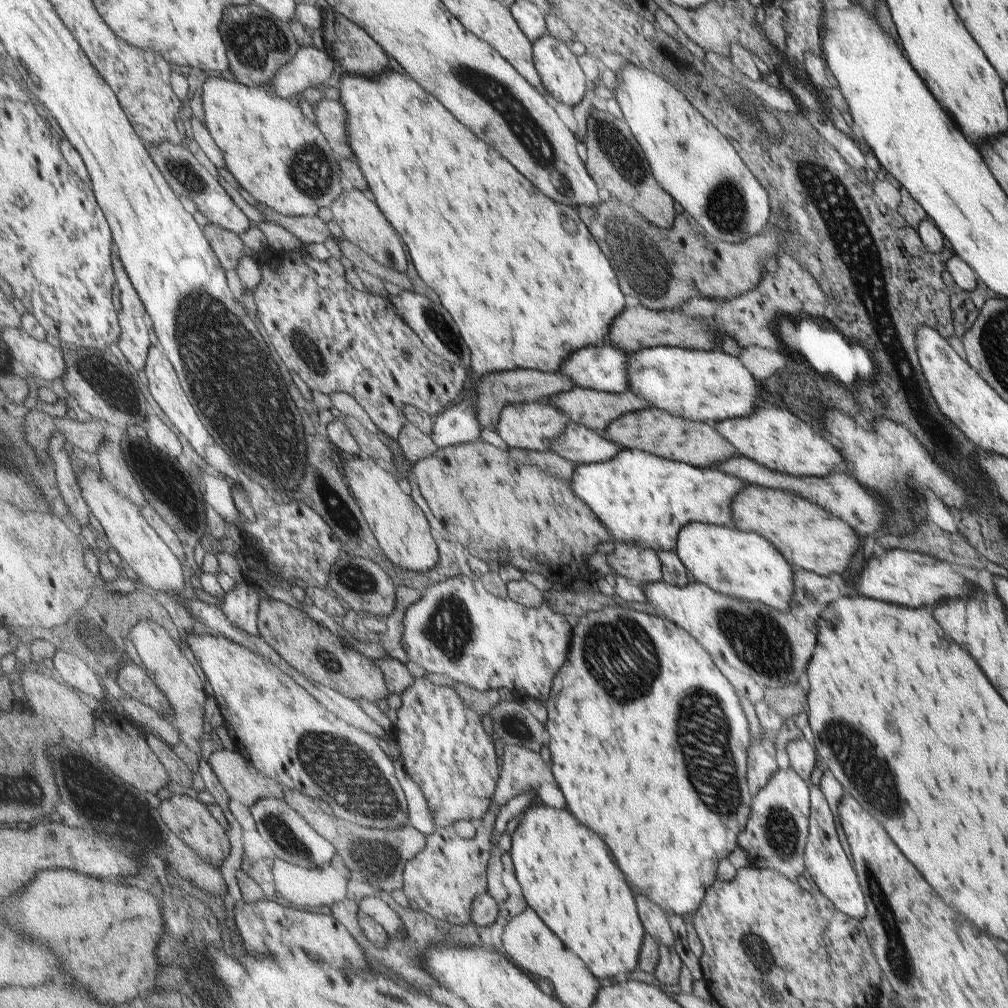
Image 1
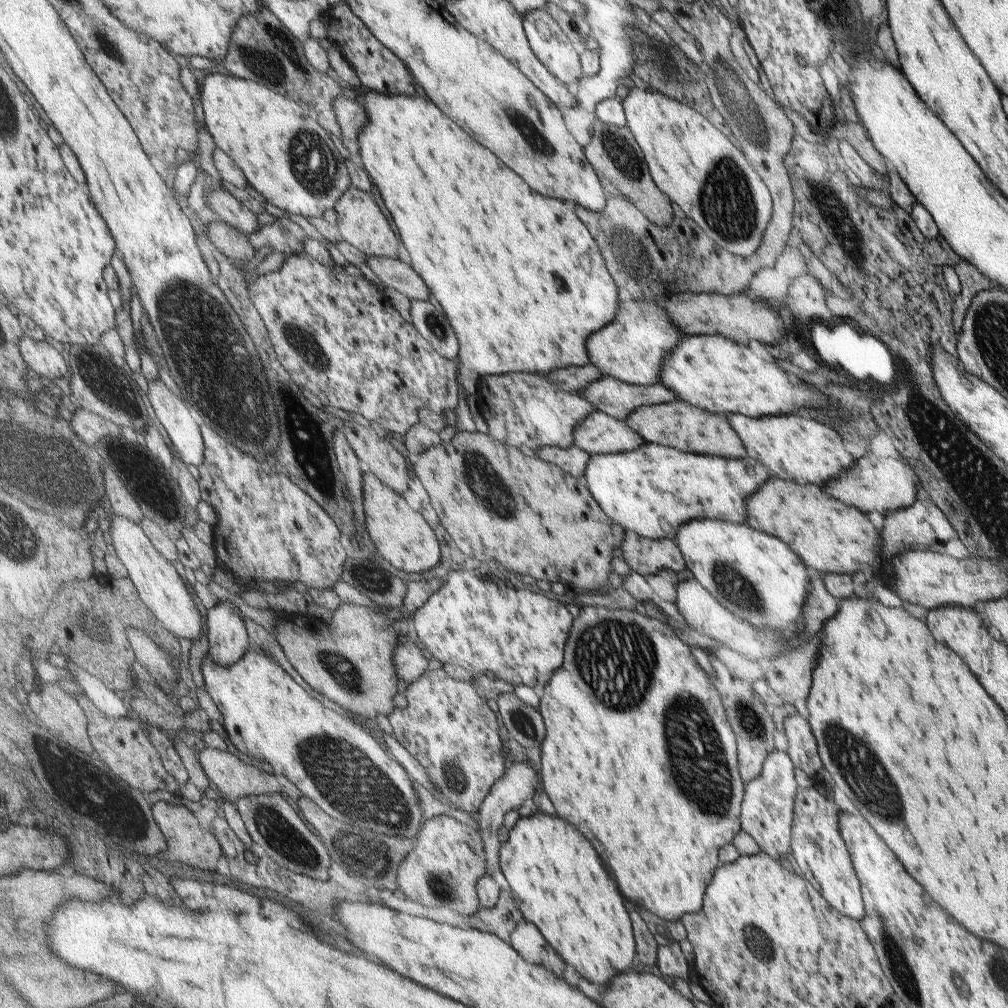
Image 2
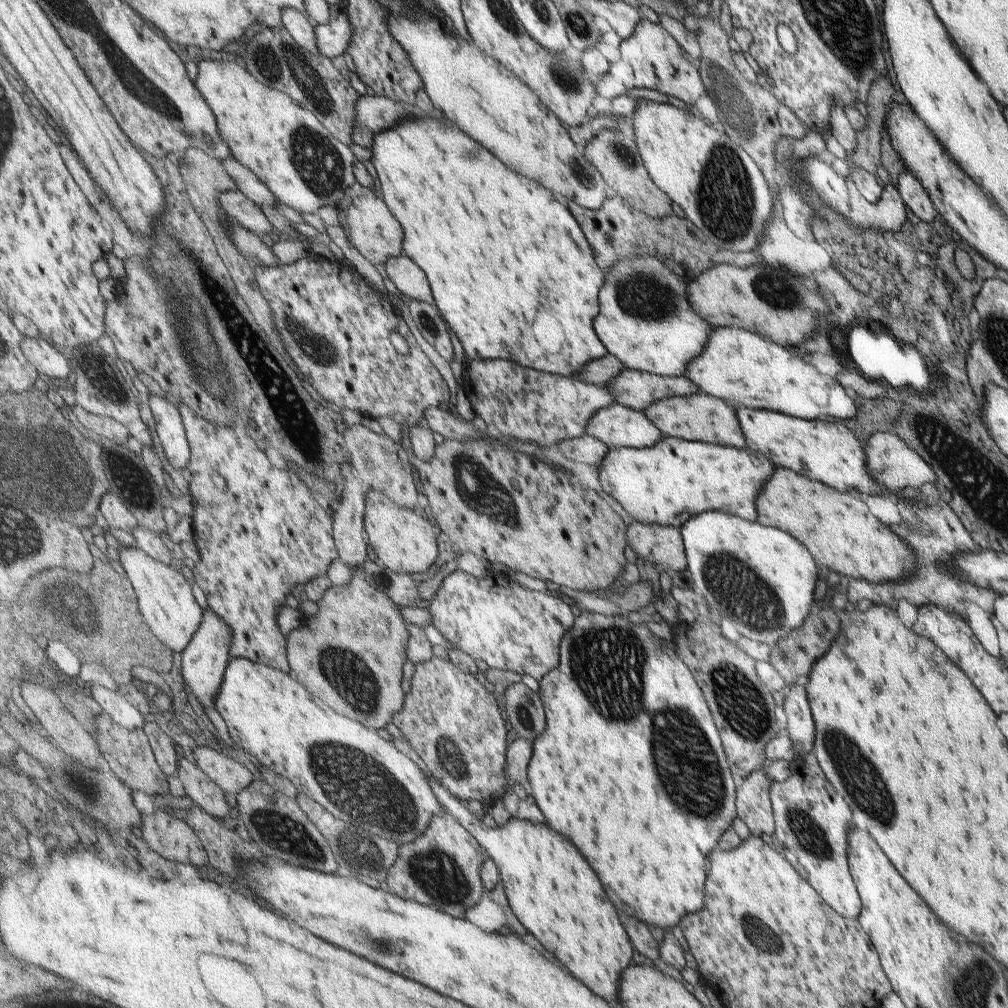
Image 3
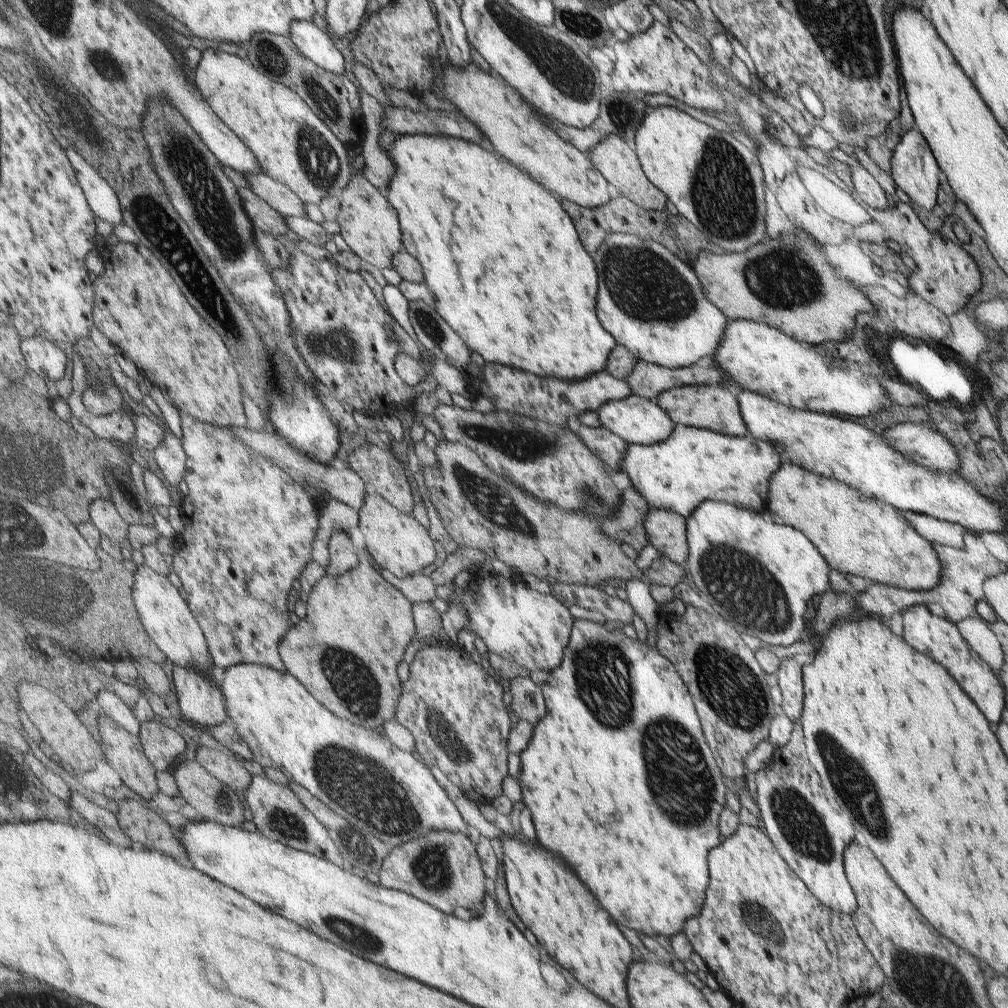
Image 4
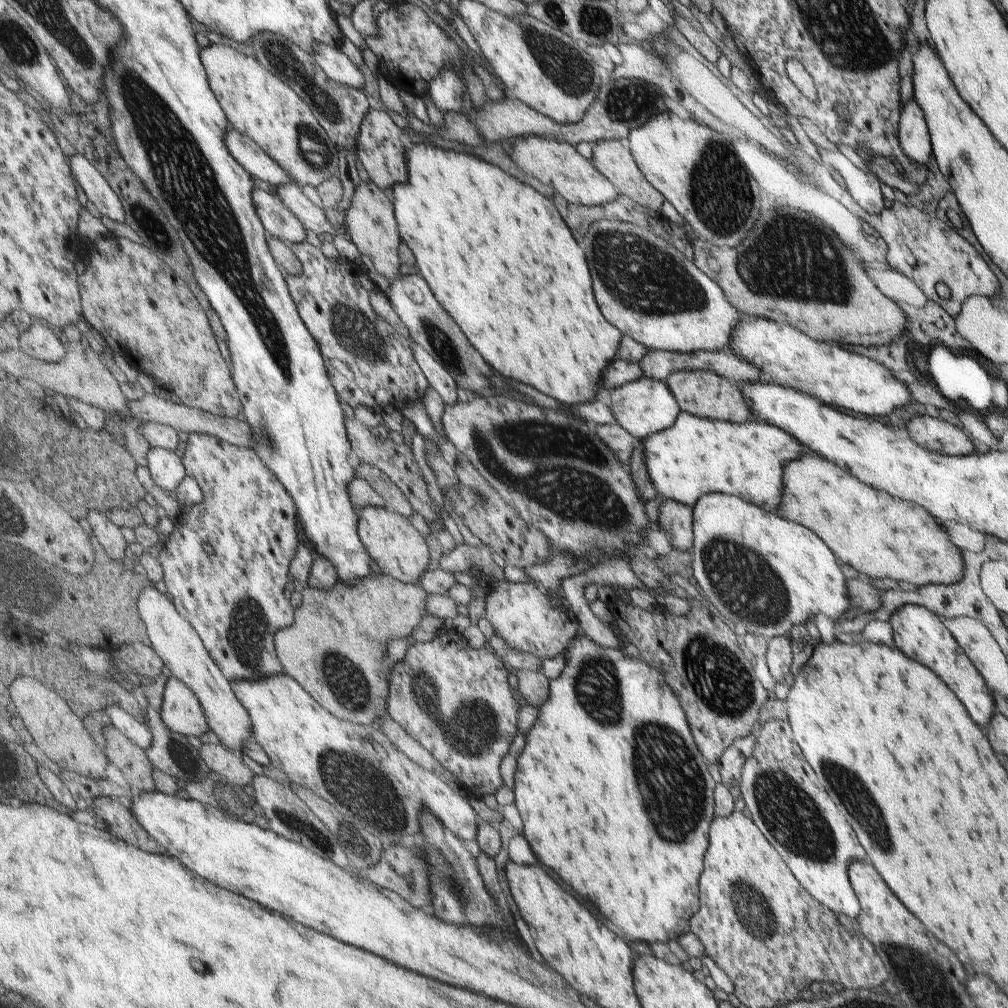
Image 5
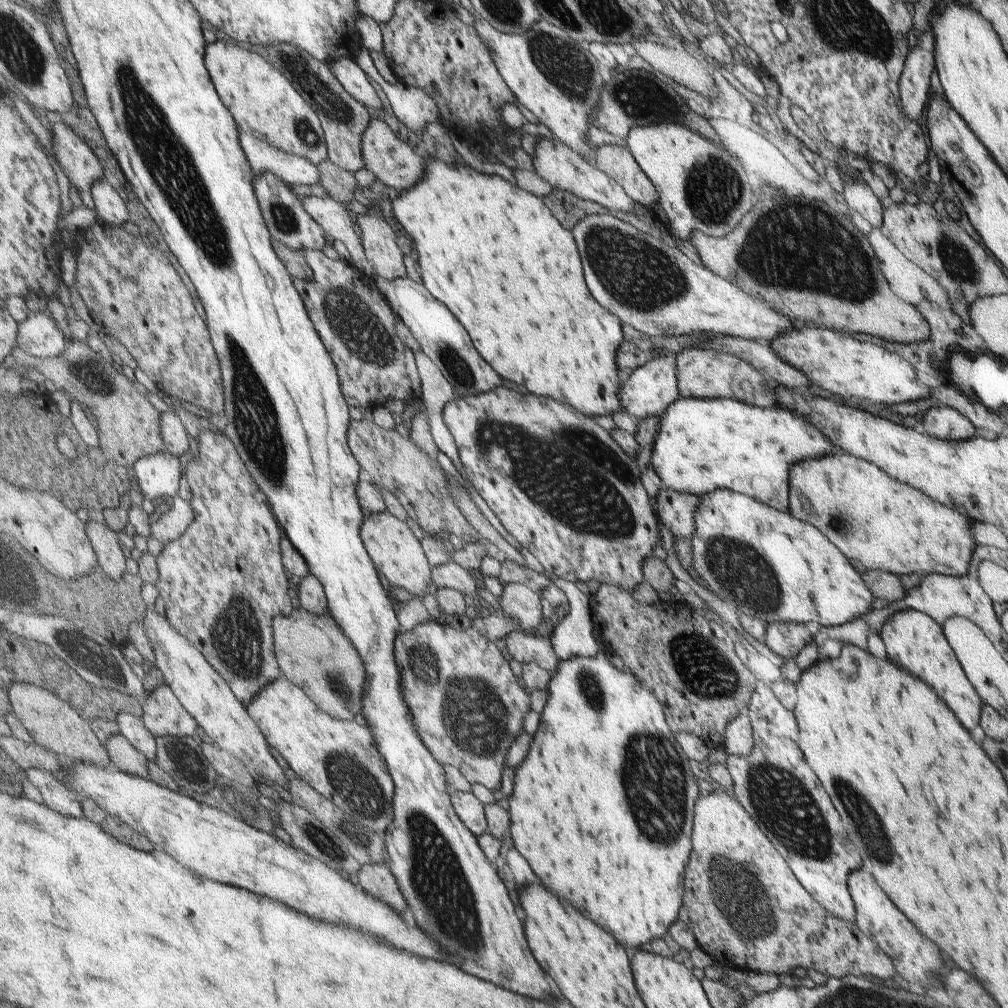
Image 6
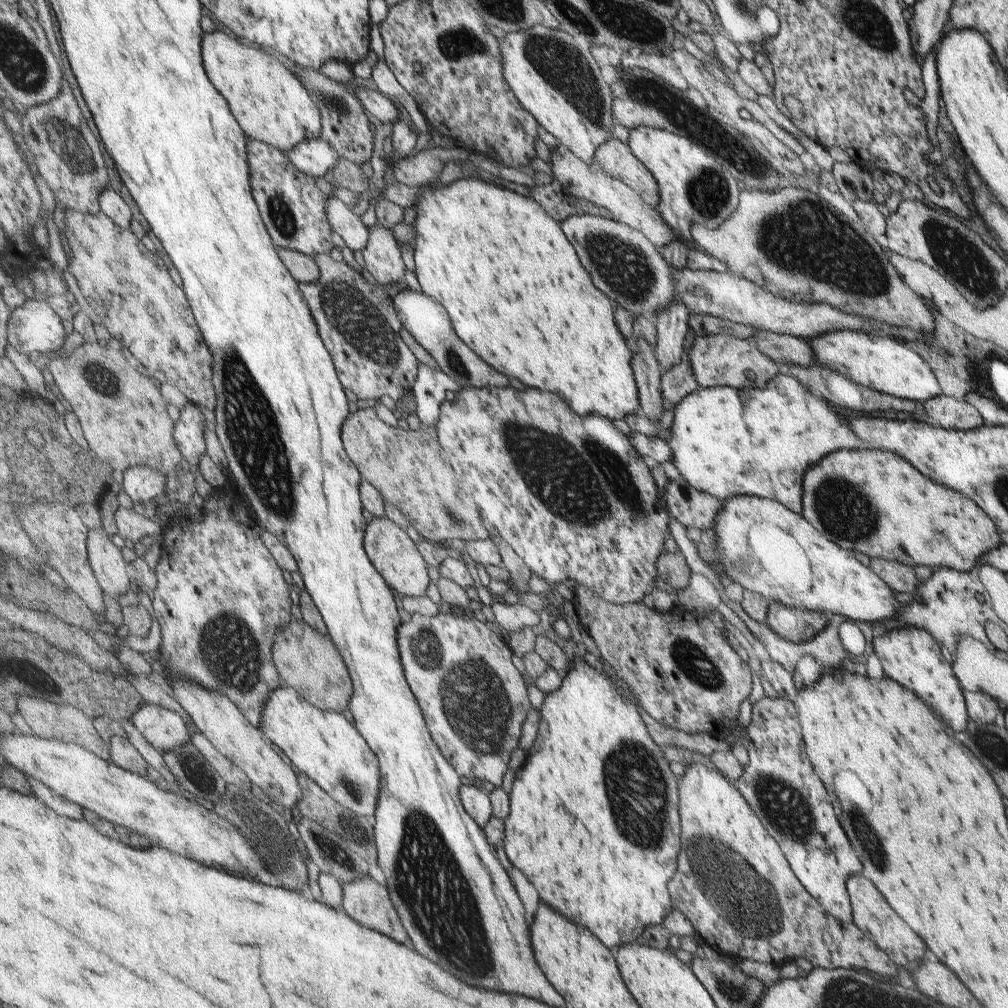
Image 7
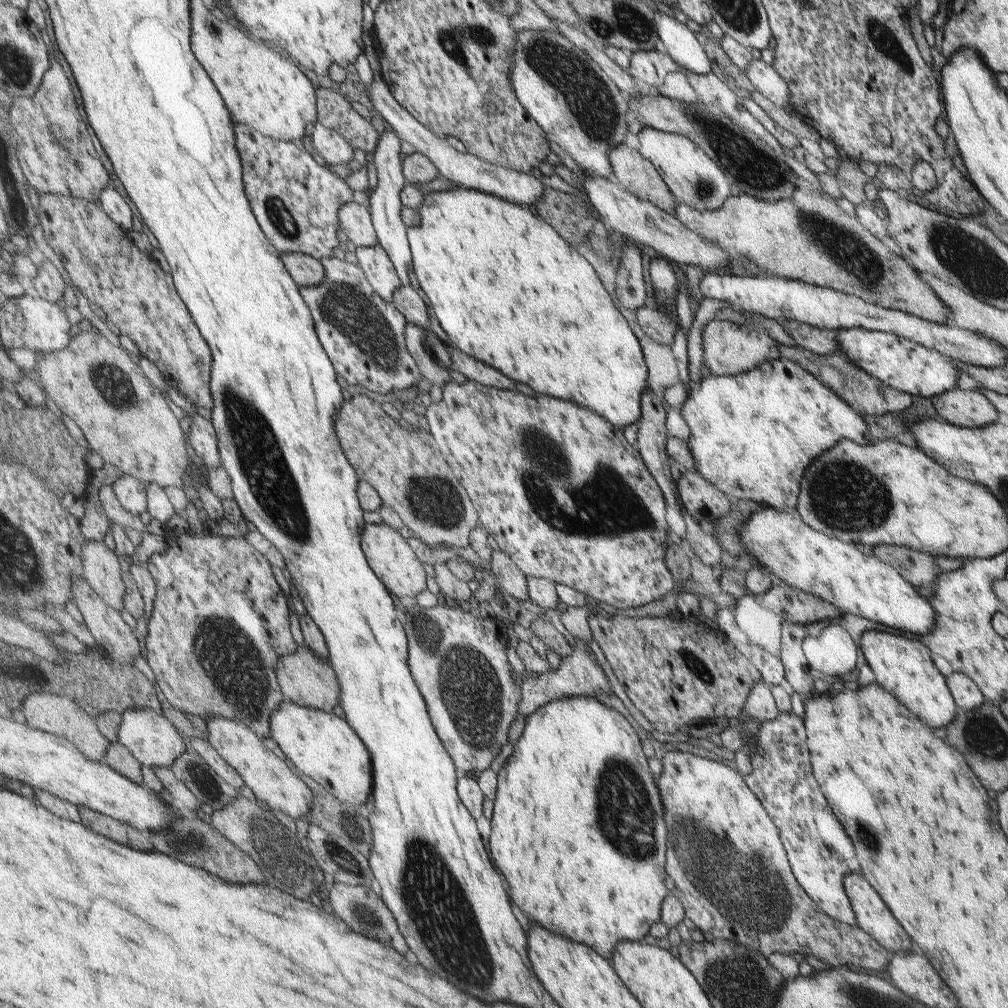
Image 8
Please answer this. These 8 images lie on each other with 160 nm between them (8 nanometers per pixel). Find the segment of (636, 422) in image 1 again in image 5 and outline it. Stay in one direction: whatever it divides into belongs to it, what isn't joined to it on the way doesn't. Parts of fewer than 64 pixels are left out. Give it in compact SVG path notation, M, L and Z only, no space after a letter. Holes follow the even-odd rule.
M677 371L671 373L664 383L672 392L680 412L716 421L741 424L749 420L752 412L741 394L739 385L709 371Z

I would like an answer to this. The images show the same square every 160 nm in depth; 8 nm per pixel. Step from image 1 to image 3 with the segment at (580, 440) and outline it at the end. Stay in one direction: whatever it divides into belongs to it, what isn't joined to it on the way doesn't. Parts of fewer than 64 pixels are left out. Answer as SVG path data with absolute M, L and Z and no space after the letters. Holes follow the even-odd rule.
M613 403L607 408L596 412L587 425L586 433L598 438L607 444L609 448L633 447L634 449L653 446L661 437L660 430L650 420L645 418L642 411L634 411L621 403Z

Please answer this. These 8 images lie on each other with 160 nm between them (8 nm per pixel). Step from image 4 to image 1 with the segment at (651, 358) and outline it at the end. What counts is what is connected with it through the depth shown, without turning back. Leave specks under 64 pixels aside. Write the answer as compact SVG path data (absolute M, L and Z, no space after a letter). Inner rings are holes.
M609 343L588 346L573 354L559 372L569 377L577 387L606 393L624 393L629 391L628 356L629 353L615 345L609 346Z

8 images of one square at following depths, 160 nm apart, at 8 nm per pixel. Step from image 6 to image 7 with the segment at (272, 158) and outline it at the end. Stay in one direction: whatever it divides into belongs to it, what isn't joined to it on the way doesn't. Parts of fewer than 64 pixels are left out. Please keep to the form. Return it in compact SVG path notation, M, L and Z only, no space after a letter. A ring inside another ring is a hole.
M321 138L303 141L287 152L287 156L299 170L315 178L327 174L340 157L336 149Z

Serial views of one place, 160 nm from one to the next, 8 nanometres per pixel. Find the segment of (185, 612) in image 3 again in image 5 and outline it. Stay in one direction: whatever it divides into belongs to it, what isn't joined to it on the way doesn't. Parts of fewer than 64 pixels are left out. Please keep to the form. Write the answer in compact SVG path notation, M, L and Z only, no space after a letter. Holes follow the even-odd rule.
M152 584L143 588L137 599L137 610L144 622L152 647L161 655L164 664L179 680L182 680L199 697L206 710L212 732L221 743L236 751L243 747L243 742L251 739L252 718L249 711L241 704L233 688L232 681L221 672L215 660L209 656L209 650L197 630L179 614L175 604Z

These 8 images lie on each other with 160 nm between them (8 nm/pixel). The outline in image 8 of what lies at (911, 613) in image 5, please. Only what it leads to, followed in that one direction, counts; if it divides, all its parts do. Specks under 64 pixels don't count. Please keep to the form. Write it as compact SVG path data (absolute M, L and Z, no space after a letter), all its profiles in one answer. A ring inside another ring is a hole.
M865 631L861 635L859 648L875 675L874 681L887 692L893 692L893 696L897 696L905 708L913 708L913 712L917 712L917 716L921 716L929 728L941 728L953 722L958 712L956 703L945 677L933 665L929 649L924 644L889 632Z

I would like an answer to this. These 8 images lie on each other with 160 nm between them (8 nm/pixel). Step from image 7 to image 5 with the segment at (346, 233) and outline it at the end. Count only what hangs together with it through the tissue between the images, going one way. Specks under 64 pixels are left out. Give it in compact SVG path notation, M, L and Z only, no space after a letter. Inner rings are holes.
M297 183L282 184L277 187L280 199L287 205L287 208L301 220L306 229L312 230L321 236L324 232L334 234L338 229L333 228L323 212L323 208L315 206Z

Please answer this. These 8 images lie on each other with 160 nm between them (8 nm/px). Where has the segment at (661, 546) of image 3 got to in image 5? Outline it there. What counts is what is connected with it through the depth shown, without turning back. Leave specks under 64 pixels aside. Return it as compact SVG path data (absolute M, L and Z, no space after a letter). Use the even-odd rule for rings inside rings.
M665 499L658 504L656 517L659 526L669 537L672 548L689 552L692 547L692 509Z

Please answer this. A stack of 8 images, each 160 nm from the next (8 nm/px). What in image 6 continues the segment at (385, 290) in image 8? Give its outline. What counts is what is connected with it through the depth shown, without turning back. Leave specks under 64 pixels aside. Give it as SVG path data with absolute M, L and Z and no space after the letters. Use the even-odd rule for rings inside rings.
M370 206L368 213L356 217L362 243L378 277L395 280L405 277L407 268L403 262L403 251L397 244L393 226L377 208Z

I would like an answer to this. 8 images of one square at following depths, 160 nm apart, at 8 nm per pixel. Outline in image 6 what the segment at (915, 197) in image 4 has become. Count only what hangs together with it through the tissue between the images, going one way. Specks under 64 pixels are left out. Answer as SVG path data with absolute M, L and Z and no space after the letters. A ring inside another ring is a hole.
M928 20L928 30L921 36L915 48L909 52L900 80L900 95L904 112L913 121L921 118L921 112L926 107L929 74L935 65L934 46L935 37L932 35Z

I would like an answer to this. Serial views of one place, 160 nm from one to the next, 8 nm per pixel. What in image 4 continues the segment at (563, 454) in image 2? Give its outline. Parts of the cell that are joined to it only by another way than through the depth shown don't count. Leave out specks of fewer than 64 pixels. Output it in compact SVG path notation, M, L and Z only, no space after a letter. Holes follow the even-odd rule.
M581 422L574 423L575 432L581 440L596 454L607 466L614 471L621 470L620 464L628 444L614 432L603 426L592 427Z

